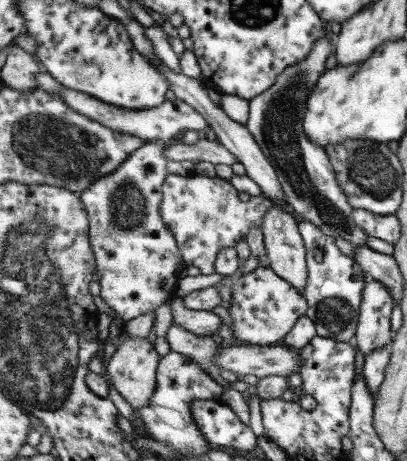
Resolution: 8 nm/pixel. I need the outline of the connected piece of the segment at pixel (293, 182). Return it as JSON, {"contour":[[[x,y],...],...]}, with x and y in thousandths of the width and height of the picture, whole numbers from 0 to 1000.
{"contour":[[[803,80],[789,82],[769,104],[769,113],[740,137],[703,148],[681,169],[668,191],[617,215],[614,256],[604,273],[627,295],[631,310],[644,319],[666,358],[676,362],[690,401],[695,401],[705,421],[715,453],[740,477],[769,482],[813,514],[840,514],[870,534],[904,531],[907,510],[885,488],[877,488],[870,473],[870,449],[857,440],[848,410],[828,393],[826,367],[818,362],[799,319],[779,315],[776,306],[764,306],[757,299],[757,289],[749,289],[747,282],[747,245],[754,236],[757,215],[764,210],[769,191],[781,182],[786,167],[803,154],[799,137],[803,137],[803,124],[813,119],[818,106],[813,95],[816,89],[811,93]]]}

